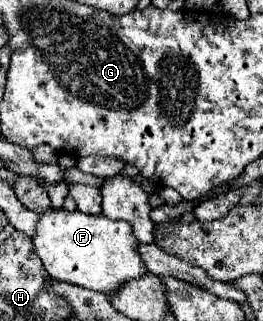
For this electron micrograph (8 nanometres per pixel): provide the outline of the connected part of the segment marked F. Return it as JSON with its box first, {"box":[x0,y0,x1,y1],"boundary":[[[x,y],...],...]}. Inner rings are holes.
{"box":[30,209,146,293],"boundary":[[[46,209],[40,213],[30,241],[32,251],[42,259],[44,269],[56,281],[110,293],[122,283],[146,273],[146,267],[136,251],[138,239],[132,235],[130,225],[124,221],[112,221],[104,215],[86,215],[78,209]]]}

